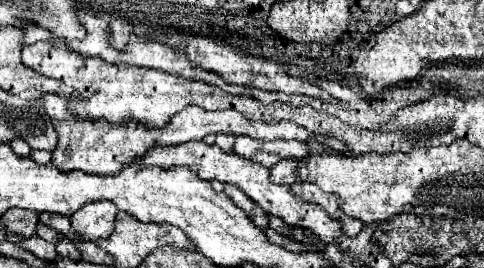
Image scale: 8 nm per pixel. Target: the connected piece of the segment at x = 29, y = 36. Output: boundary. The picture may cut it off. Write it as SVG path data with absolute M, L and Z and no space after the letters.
M24 22L22 32L24 32L28 44L34 44L34 42L38 42L38 40L58 40L52 32L48 32L48 30L44 30L44 28L38 28L38 26L30 24L30 22Z

